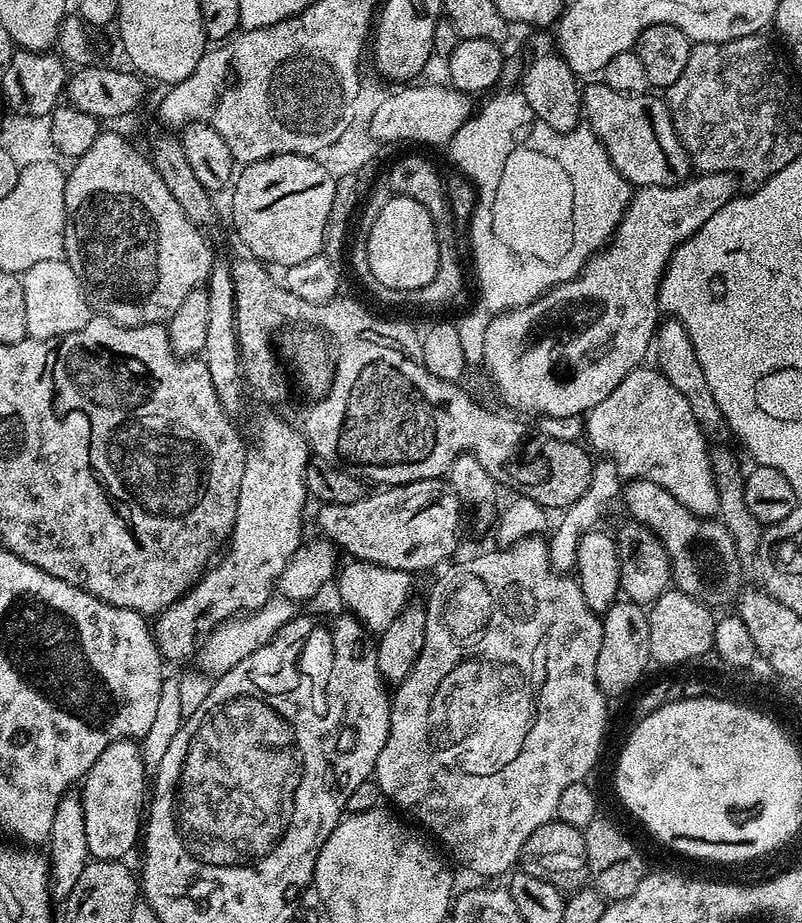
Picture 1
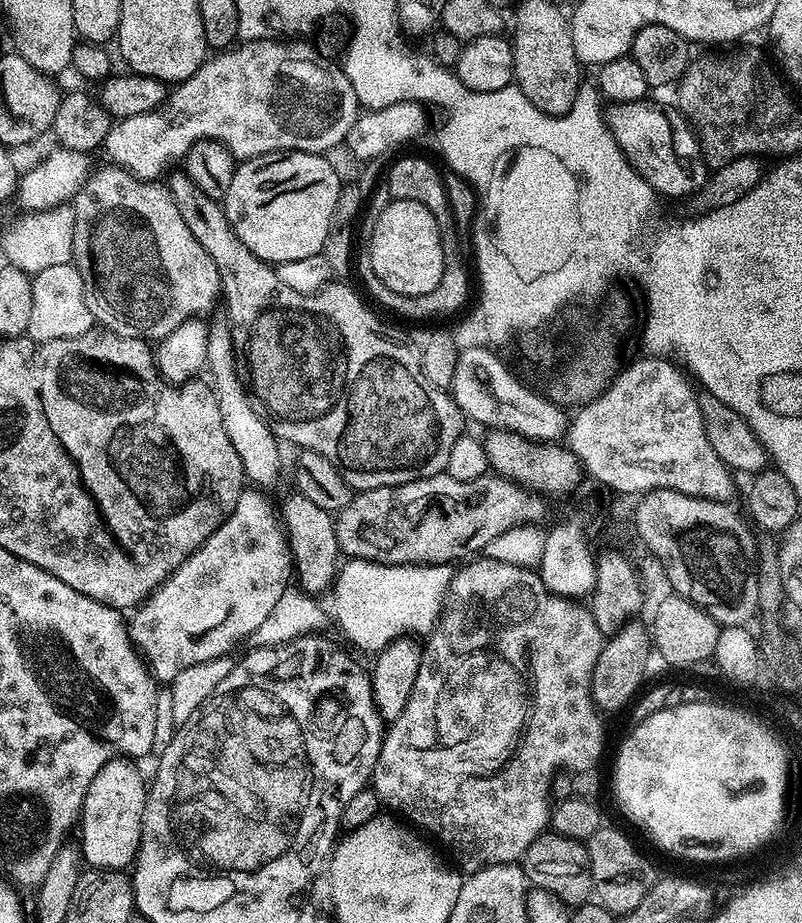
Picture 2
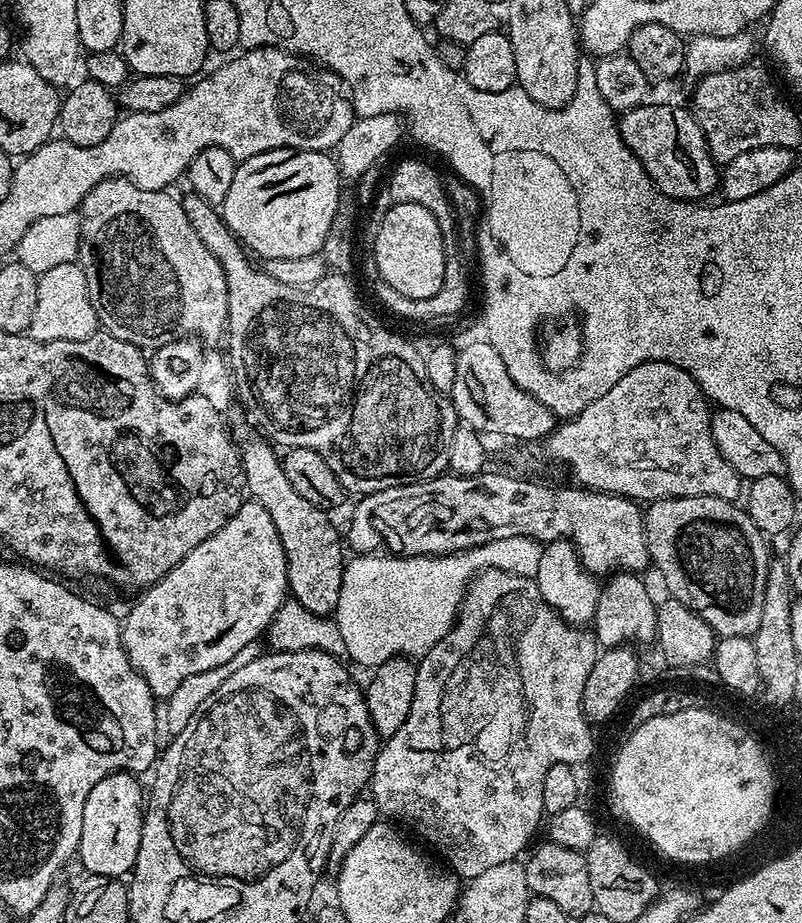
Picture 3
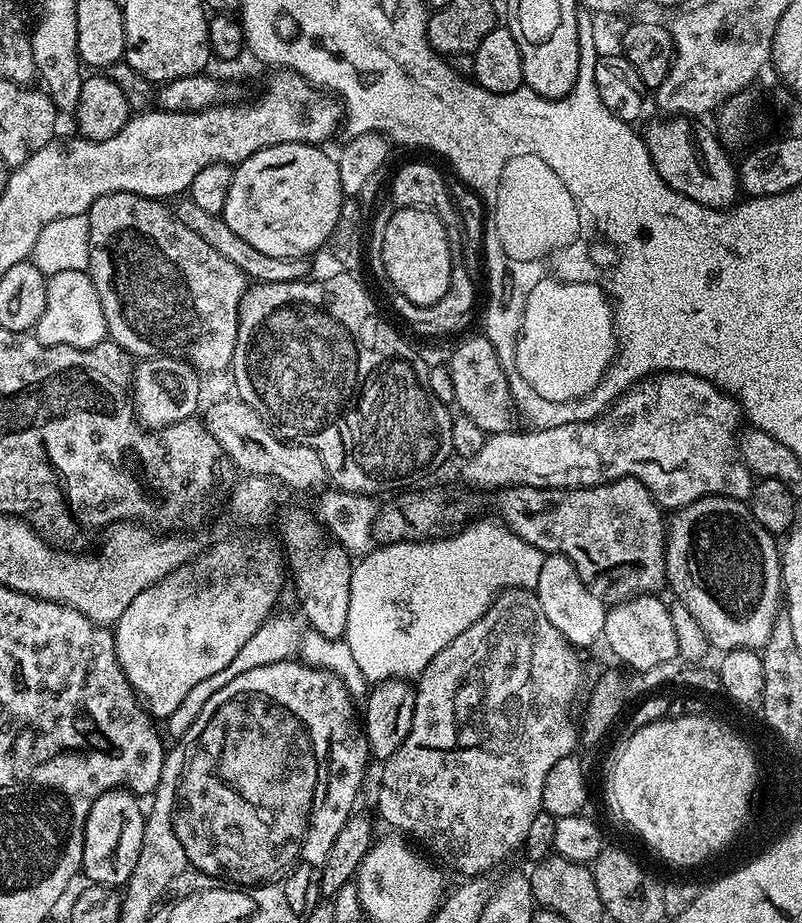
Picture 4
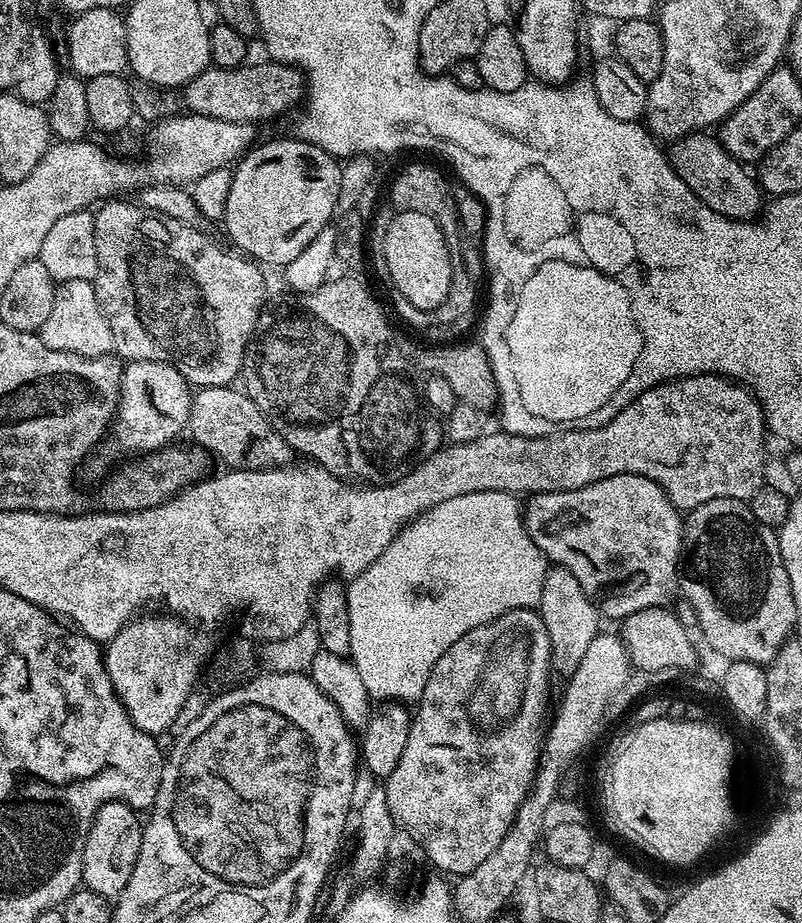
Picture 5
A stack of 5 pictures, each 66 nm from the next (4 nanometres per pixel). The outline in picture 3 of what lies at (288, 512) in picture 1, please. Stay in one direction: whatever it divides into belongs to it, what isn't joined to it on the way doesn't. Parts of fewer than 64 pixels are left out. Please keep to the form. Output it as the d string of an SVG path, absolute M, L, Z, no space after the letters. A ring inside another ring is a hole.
M248 498L226 522L226 526L222 526L222 530L218 530L210 538L206 538L206 542L190 550L190 554L186 554L186 558L182 558L182 562L178 562L178 566L171 568L158 583L151 584L137 595L140 597L137 598L136 605L129 610L128 617L123 617L120 639L124 649L128 651L128 661L132 663L133 668L140 671L140 676L146 682L146 686L150 686L152 695L157 698L167 698L174 694L174 690L177 690L178 686L189 676L222 666L223 663L230 662L242 646L259 641L271 628L272 621L276 619L278 610L284 604L289 592L287 556L284 553L278 530L275 529L274 519L270 518L270 514L263 506L257 504L252 498Z

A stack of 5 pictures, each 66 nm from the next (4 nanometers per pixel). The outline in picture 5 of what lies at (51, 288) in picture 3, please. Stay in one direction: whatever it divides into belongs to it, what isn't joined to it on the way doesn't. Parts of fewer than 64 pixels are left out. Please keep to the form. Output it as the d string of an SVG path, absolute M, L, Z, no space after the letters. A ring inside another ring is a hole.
M66 280L57 287L50 318L40 327L40 341L50 350L62 350L83 356L106 356L113 351L110 322L102 314L96 286L90 280Z

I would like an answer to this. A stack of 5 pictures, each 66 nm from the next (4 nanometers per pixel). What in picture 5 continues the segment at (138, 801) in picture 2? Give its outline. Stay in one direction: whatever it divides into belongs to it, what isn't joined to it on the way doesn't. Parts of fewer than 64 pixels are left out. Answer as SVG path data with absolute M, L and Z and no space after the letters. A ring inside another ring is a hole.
M111 800L110 803L103 804L98 810L98 814L90 826L90 834L86 838L86 846L84 847L84 865L82 866L84 879L82 884L87 891L99 896L115 898L124 889L126 882L130 882L130 874L134 874L134 862L138 862L140 843L144 837L142 820L136 816L139 816L137 809L132 808L129 804L123 804L121 800Z

